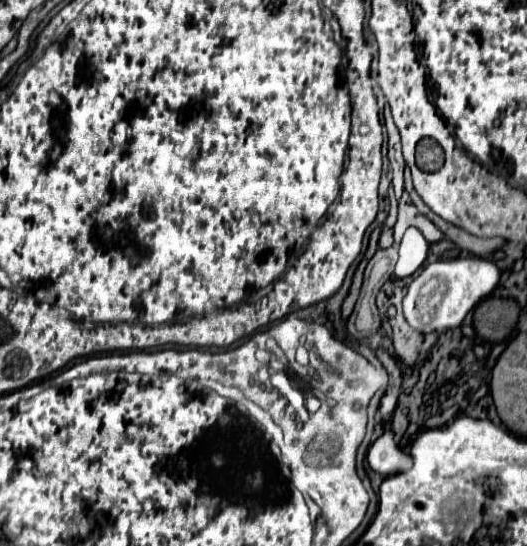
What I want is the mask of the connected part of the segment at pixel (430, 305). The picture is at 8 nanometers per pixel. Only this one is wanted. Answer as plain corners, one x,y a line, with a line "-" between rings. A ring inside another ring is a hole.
466,257
466,259
430,263
408,287
408,293
404,297
404,317
420,333
430,333
432,317
438,331
456,327
464,321
468,311
472,311
486,295
492,293
494,279
498,283
500,271
492,261
486,259
-
440,307
442,307
442,315
440,315
-
438,317
442,317
442,323
438,323

